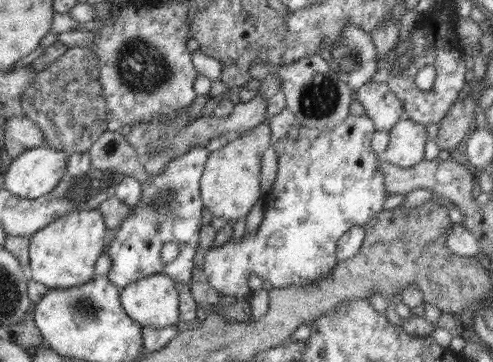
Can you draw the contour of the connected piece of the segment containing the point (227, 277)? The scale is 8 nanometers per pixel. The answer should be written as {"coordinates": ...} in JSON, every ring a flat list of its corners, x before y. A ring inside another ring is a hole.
{"coordinates":[[348,114,333,128,310,129,300,125,296,139,278,141,282,149,276,151,278,170,269,195,274,211,270,211,270,218,266,211,266,219,262,220,256,232,250,236,244,235,241,242,234,242,233,238,224,245,212,247,205,255,202,266,209,284,226,296,243,296,252,272,262,280,270,281,274,288,307,286,328,274,338,262,335,251,339,237,357,225,368,223,383,210,388,196,377,154,371,146,375,131,374,122,366,114]]}

